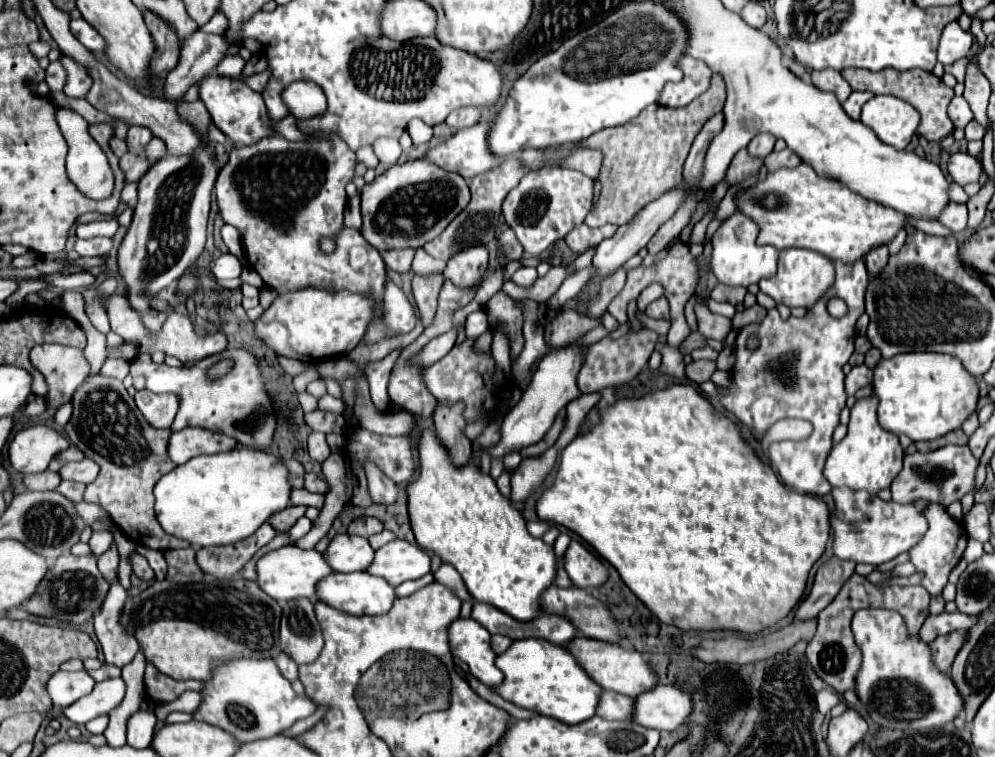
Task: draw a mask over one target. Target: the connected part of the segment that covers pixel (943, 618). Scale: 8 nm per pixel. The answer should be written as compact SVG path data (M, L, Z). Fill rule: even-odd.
M959 611L955 613L939 613L939 615L931 615L927 617L927 621L923 623L921 631L919 631L919 639L925 643L931 643L933 639L937 639L939 635L951 633L959 629L970 629L978 622L977 616L968 616Z

